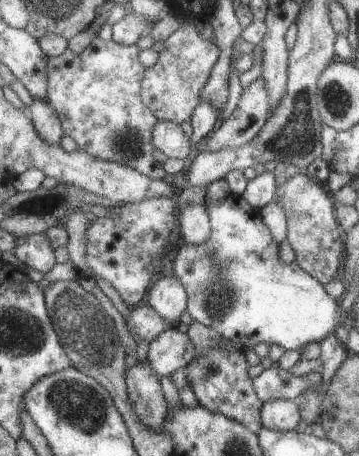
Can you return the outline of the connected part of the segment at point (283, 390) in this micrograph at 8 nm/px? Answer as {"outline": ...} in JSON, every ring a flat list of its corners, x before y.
{"outline":[[271,366,254,377,252,384,257,397,262,402,273,401,273,399,294,401,297,395,305,391,307,387,317,385,321,379,321,374,318,372,310,372,297,377,288,371]]}

